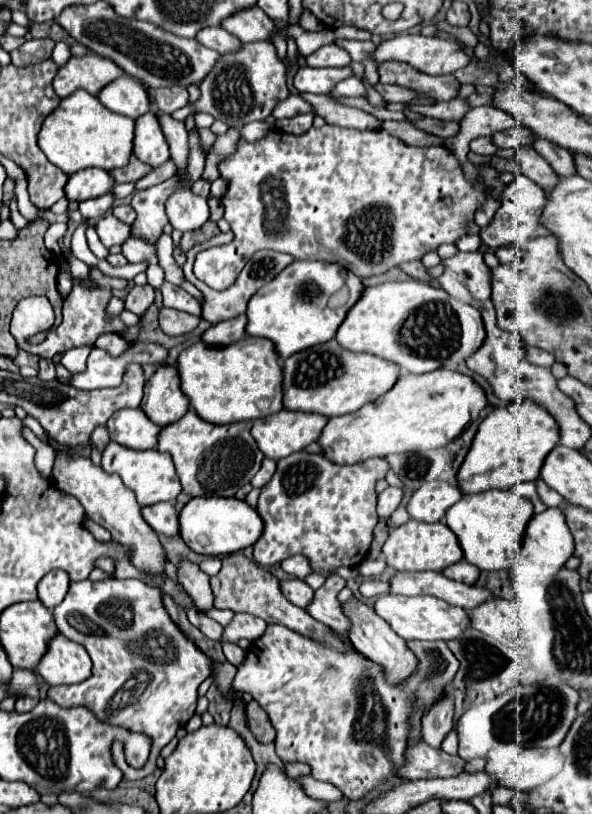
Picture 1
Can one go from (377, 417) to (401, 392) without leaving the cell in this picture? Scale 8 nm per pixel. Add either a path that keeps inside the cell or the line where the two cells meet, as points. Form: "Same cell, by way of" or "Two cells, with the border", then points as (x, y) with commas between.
Same cell, by way of (393, 408)

